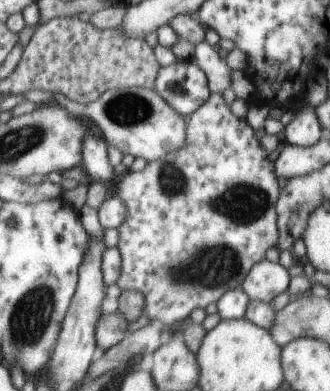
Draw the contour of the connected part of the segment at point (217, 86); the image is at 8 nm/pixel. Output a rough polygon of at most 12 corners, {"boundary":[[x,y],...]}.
{"boundary":[[204,40],[194,44],[194,63],[210,93],[231,84],[231,68]]}

